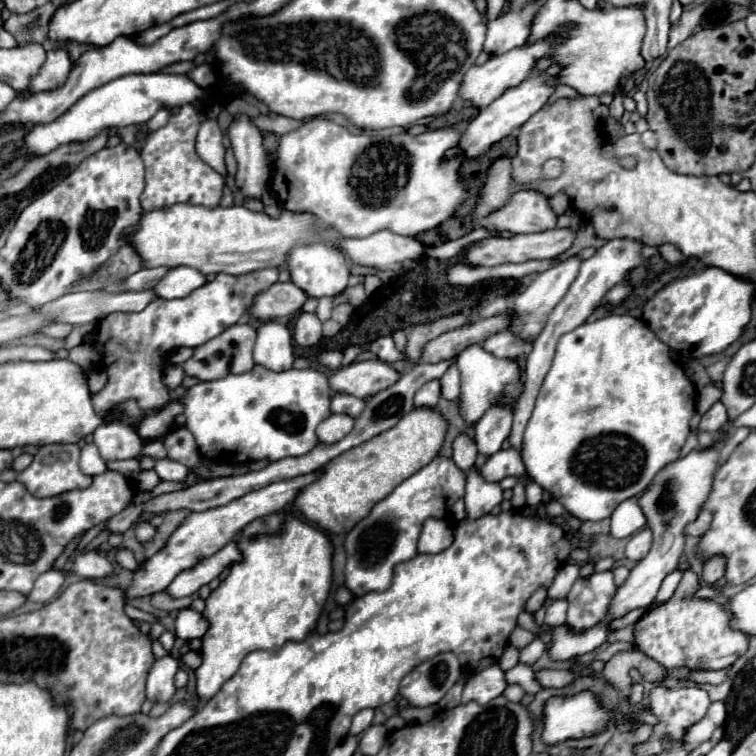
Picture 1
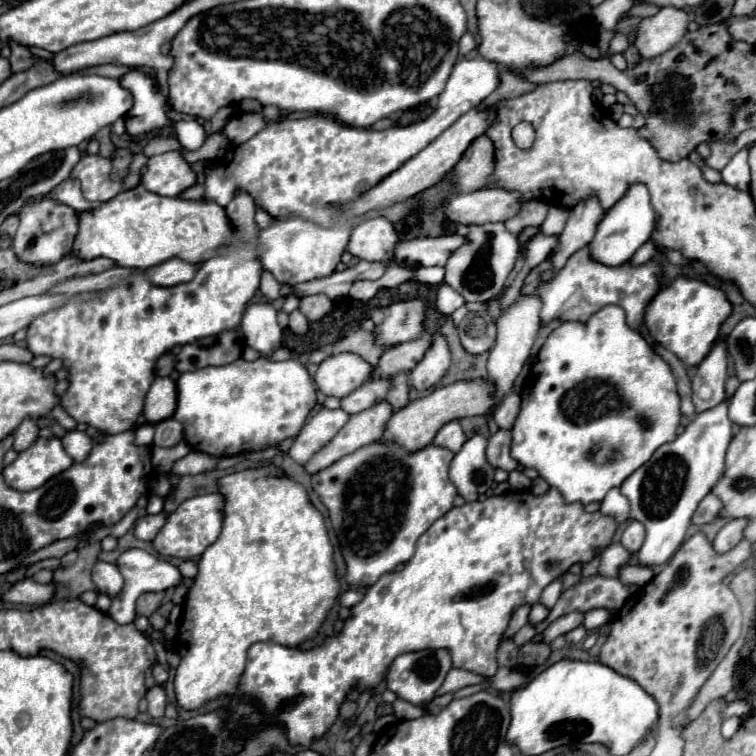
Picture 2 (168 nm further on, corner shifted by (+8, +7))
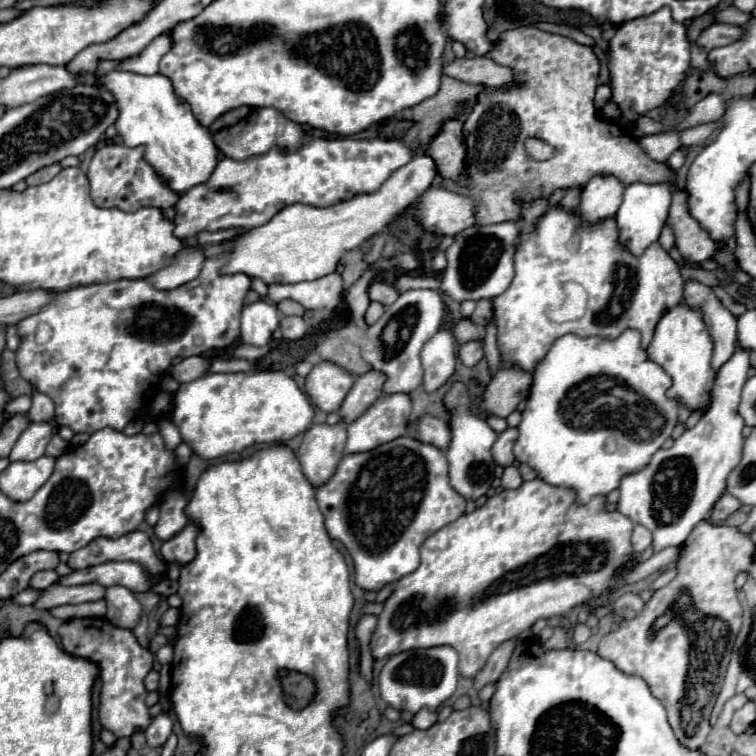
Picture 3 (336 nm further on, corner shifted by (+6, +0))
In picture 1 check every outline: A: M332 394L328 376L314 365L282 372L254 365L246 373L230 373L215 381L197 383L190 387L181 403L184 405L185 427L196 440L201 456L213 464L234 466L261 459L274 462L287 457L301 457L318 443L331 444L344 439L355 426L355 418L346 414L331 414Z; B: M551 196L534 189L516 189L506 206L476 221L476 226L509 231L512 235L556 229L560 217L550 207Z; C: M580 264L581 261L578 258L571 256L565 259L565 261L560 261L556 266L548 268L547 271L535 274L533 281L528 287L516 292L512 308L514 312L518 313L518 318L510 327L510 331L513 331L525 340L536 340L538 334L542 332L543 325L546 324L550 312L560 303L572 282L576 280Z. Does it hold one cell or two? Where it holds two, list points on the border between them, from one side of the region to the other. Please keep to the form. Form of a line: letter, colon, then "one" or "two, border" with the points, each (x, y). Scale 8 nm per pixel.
A: two, border (331, 414), (315, 429), (315, 435), (319, 442)
B: one
C: one

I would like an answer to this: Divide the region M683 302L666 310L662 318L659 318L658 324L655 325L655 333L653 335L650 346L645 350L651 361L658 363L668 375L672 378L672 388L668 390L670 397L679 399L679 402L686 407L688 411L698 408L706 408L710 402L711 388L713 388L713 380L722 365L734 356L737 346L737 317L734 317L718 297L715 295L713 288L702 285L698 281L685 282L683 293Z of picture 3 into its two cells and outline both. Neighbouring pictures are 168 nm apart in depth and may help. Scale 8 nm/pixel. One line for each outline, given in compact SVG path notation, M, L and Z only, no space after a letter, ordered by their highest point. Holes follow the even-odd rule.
M698 281L685 282L683 300L702 310L708 334L713 342L711 366L715 374L722 365L734 356L737 346L737 317L734 317L718 297L713 288Z
M683 301L666 310L655 325L652 341L645 351L650 360L658 363L672 378L672 388L667 393L670 397L679 399L684 407L688 405L688 411L708 407L715 380L711 366L713 342L701 309Z

